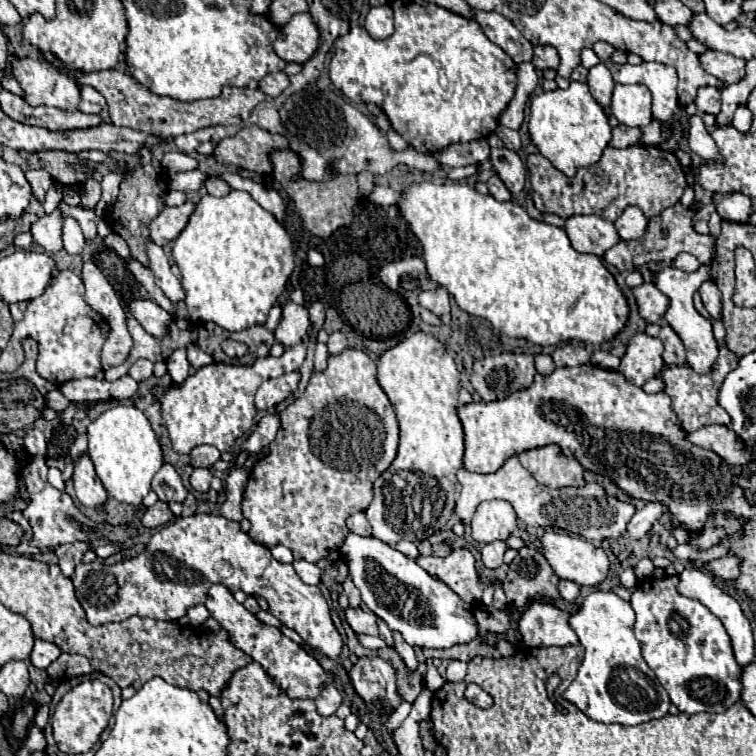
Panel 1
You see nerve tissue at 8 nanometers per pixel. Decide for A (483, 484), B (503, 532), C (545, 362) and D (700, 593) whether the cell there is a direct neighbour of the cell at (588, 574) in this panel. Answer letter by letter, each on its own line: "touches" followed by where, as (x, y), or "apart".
A: touches (584, 537)
B: apart
C: apart
D: apart

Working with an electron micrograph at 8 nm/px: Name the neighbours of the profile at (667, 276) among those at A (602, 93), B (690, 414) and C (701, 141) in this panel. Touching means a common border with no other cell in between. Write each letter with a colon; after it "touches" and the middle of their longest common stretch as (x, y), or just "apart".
A: apart
B: touches (710, 368)
C: apart

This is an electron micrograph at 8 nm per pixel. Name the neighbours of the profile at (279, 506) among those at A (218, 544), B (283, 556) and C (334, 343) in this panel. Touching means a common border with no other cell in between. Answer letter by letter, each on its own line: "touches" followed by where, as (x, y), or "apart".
A: touches (257, 542)
B: touches (287, 548)
C: touches (340, 352)

